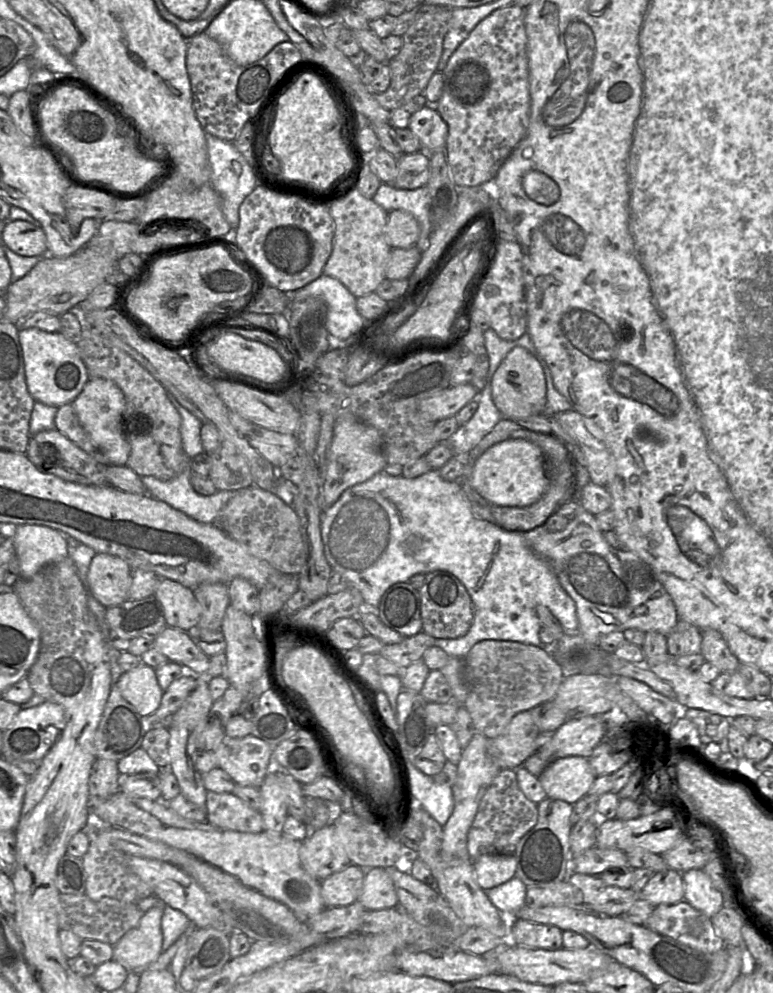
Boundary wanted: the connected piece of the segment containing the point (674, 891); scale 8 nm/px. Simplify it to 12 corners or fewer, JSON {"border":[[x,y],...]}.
{"border":[[657,872],[639,894],[654,906],[684,900],[682,873]]}

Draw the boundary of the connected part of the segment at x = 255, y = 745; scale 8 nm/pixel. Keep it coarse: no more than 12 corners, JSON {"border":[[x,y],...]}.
{"border":[[225,735],[214,751],[236,784],[259,788],[273,747]]}

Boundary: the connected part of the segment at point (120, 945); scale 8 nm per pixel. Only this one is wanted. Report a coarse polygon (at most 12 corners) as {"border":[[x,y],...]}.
{"border":[[160,901],[113,946],[139,973],[163,952]]}

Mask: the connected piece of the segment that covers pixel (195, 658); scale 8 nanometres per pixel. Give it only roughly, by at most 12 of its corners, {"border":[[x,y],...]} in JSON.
{"border":[[165,627],[153,648],[196,676],[209,656],[190,632]]}

